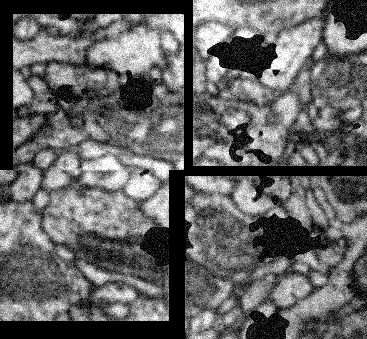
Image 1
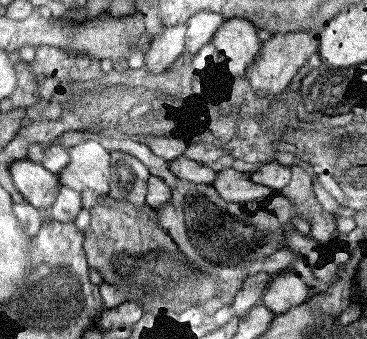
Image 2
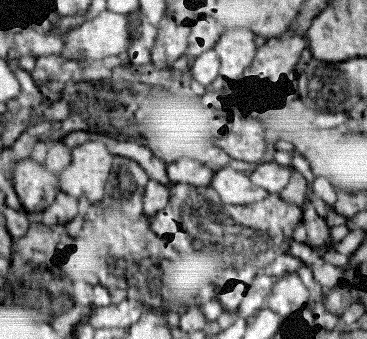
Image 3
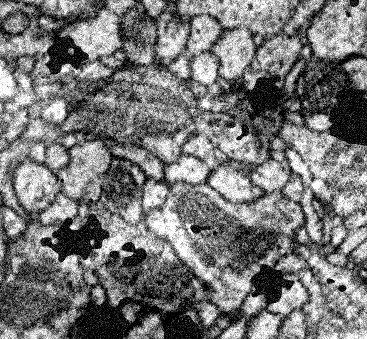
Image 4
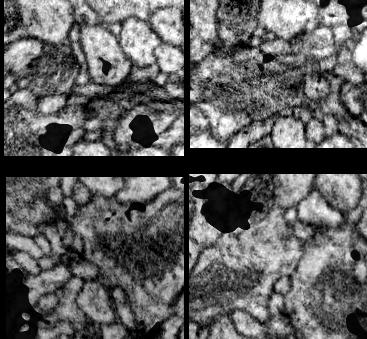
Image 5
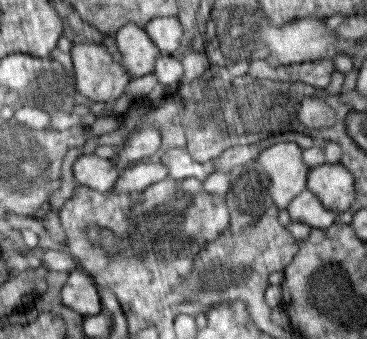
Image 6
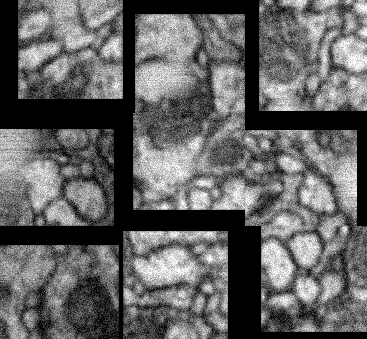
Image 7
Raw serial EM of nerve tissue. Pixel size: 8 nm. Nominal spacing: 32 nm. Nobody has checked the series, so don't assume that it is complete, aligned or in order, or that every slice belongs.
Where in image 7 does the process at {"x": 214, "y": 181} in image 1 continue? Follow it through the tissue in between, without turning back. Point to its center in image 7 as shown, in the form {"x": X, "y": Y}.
{"x": 75, "y": 36}

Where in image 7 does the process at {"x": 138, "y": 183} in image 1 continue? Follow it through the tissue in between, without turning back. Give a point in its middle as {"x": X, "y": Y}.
{"x": 114, "y": 47}

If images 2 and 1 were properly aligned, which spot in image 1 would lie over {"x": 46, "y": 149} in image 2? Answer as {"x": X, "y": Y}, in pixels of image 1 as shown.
{"x": 55, "y": 155}

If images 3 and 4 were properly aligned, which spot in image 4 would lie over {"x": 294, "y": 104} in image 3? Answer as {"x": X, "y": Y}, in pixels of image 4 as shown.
{"x": 294, "y": 104}

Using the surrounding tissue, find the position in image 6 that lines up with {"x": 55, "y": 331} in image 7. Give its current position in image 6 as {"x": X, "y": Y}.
{"x": 298, "y": 310}

